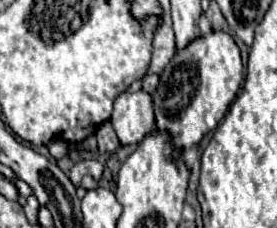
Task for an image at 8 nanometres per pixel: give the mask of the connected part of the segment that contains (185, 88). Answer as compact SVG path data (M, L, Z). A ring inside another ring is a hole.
M212 30L206 36L194 38L186 48L178 50L160 74L160 84L154 94L156 126L172 134L174 146L188 150L202 136L218 126L236 98L244 78L240 48L224 30Z

